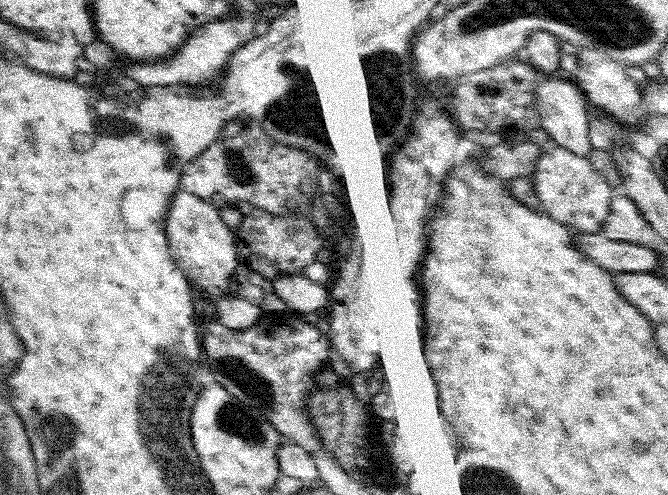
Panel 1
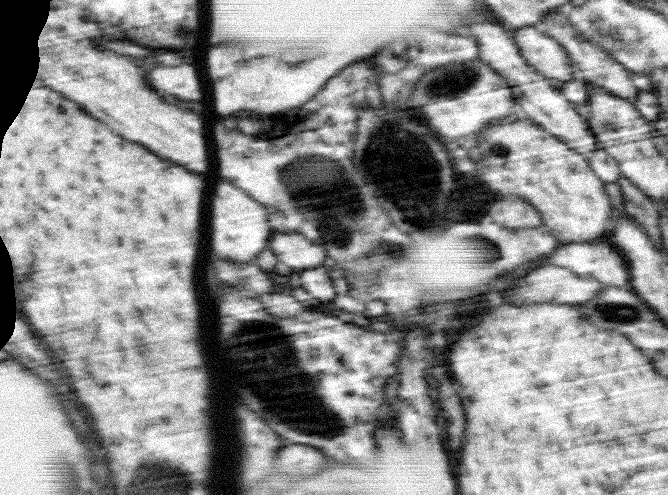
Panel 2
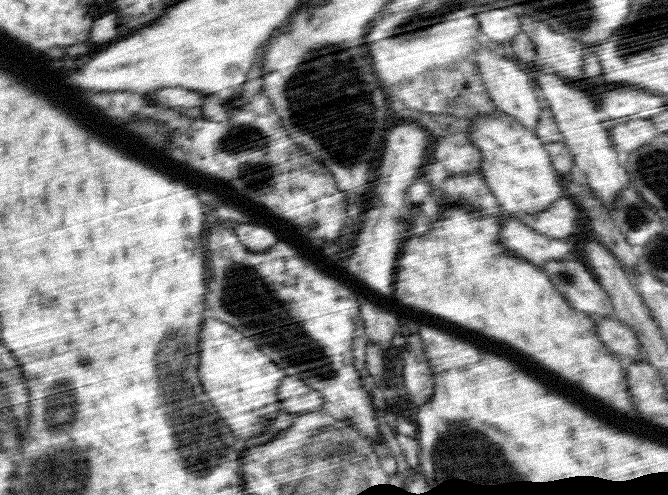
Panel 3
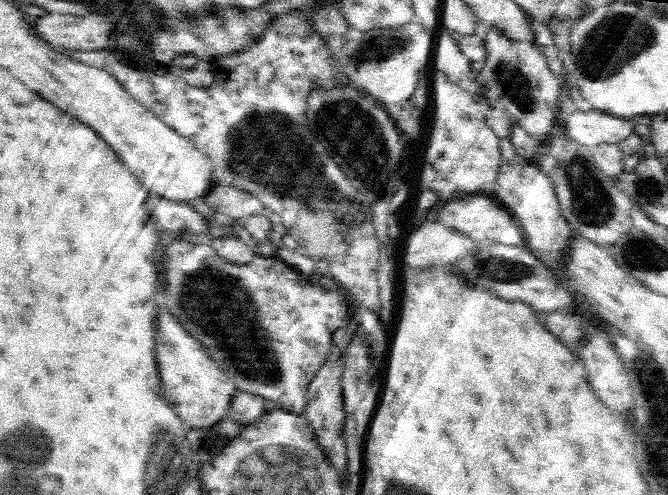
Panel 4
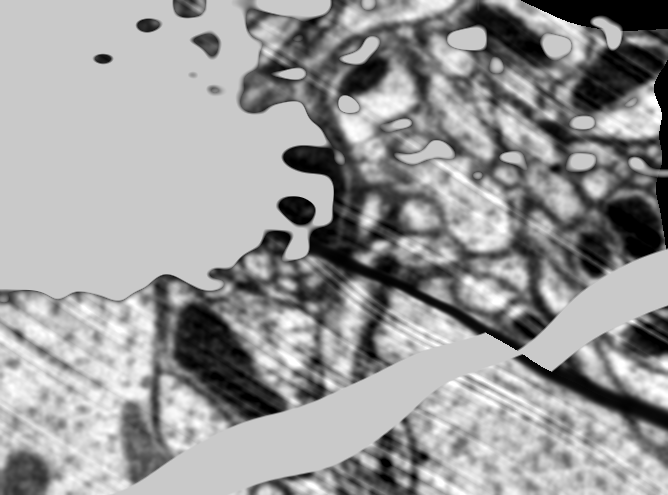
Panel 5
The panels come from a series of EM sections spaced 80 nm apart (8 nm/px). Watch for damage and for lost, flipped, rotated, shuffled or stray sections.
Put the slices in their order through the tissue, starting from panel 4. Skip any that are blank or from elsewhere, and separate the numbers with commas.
4, 2, 5, 3, 1

